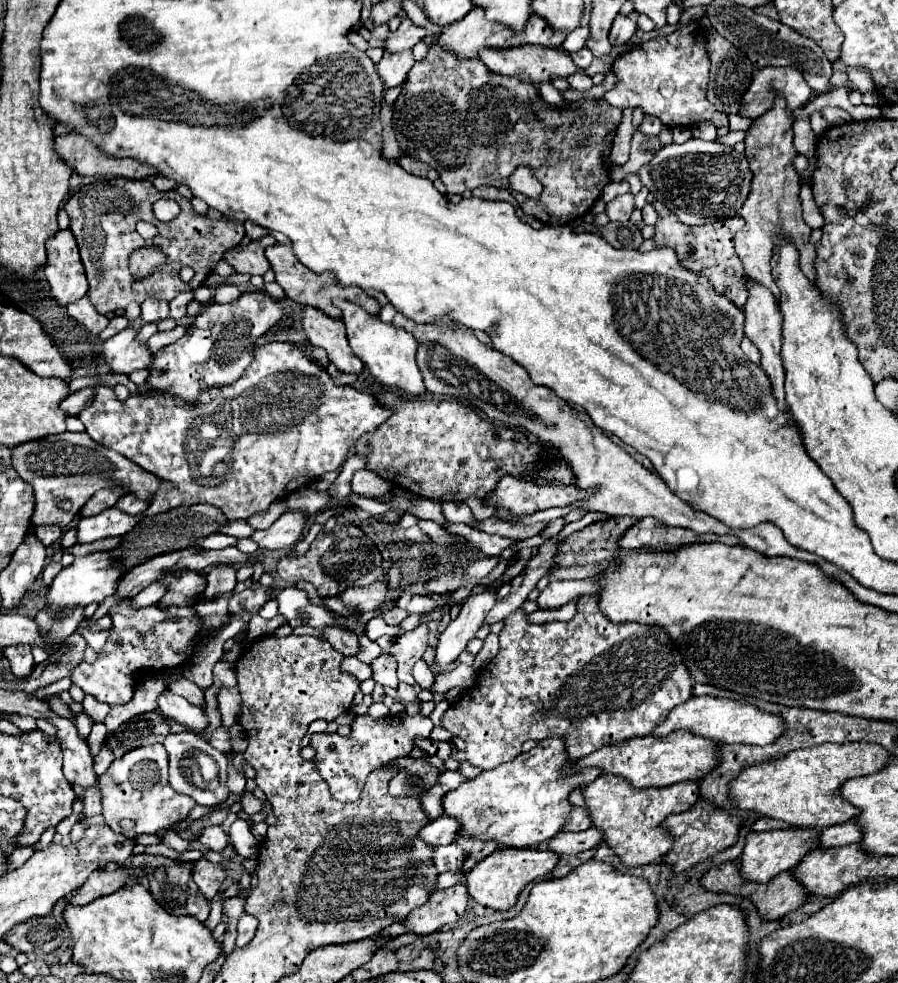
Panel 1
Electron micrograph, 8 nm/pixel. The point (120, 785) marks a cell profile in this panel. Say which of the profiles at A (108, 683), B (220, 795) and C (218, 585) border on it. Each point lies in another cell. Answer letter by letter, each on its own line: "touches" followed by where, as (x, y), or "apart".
A: apart
B: touches (168, 777)
C: apart

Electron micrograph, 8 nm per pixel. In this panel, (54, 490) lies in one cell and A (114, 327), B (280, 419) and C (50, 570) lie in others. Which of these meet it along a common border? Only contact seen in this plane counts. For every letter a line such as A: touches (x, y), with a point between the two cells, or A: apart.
A: apart
B: touches (128, 459)
C: apart

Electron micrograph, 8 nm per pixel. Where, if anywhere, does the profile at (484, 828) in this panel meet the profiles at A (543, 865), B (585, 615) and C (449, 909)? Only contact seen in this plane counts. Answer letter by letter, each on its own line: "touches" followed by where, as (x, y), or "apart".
A: touches (525, 848)
B: touches (564, 743)
C: apart

